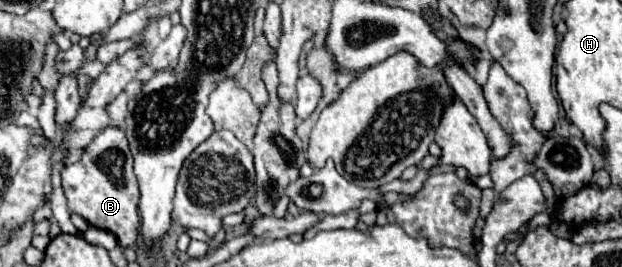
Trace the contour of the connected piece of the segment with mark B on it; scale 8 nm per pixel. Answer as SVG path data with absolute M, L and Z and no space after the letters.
M104 129L94 141L92 145L88 145L86 153L82 155L82 159L74 165L66 165L62 169L62 189L64 195L68 199L68 207L72 213L84 217L90 225L110 231L116 235L118 243L122 247L132 247L136 237L138 237L138 227L140 227L140 217L136 215L136 203L140 199L138 193L138 179L132 171L132 153L128 149L128 141L126 141L126 133L120 129Z

